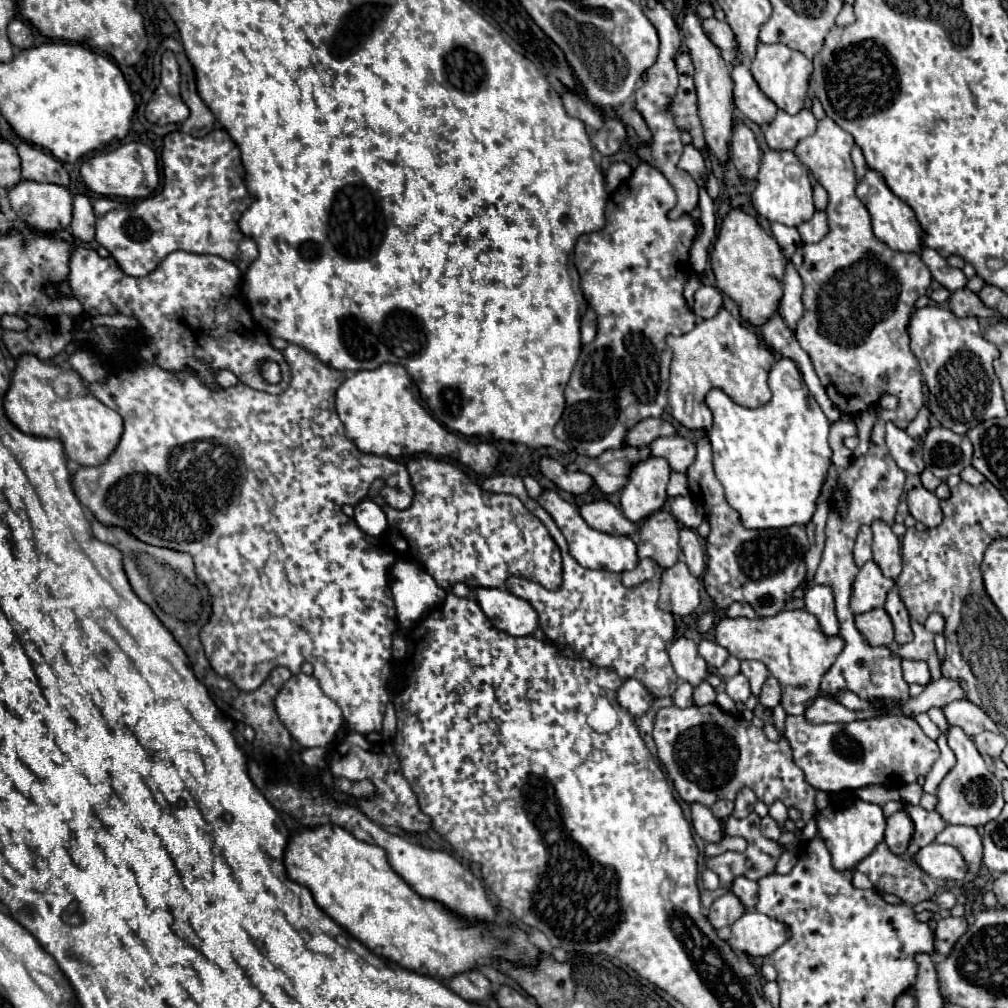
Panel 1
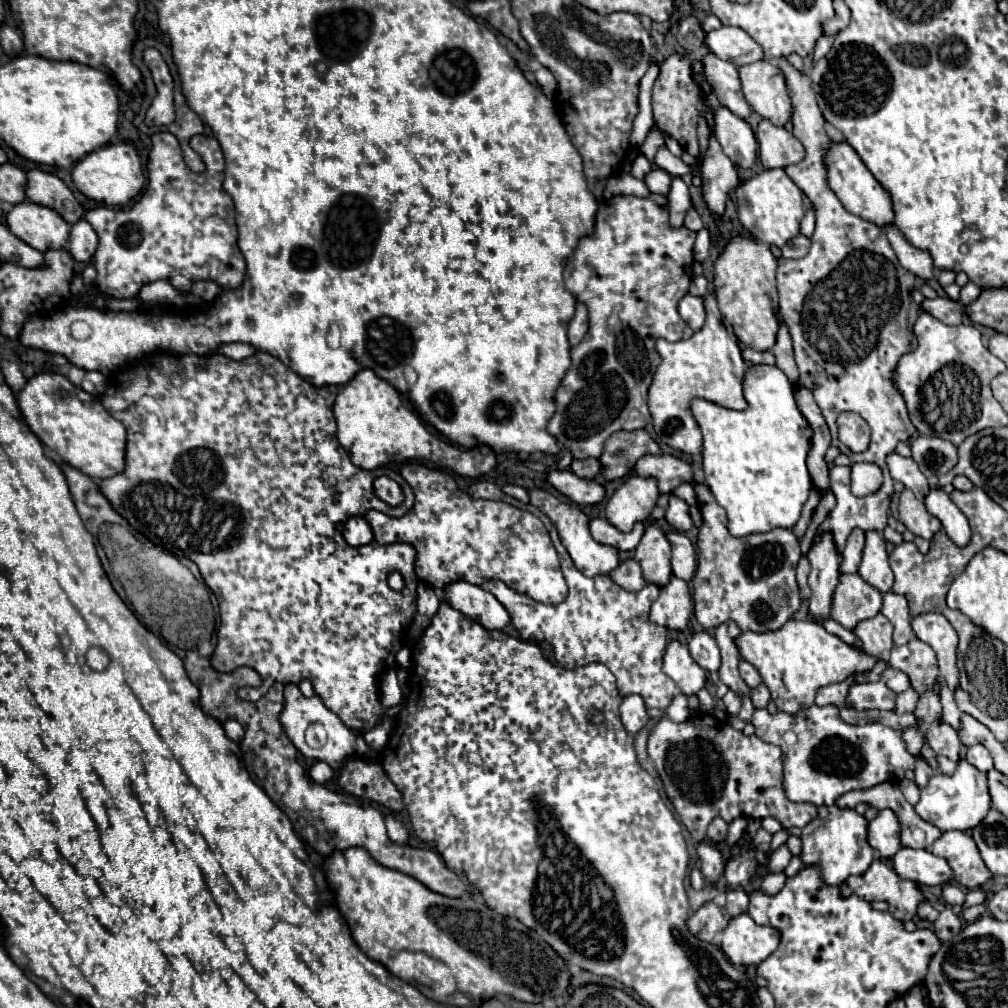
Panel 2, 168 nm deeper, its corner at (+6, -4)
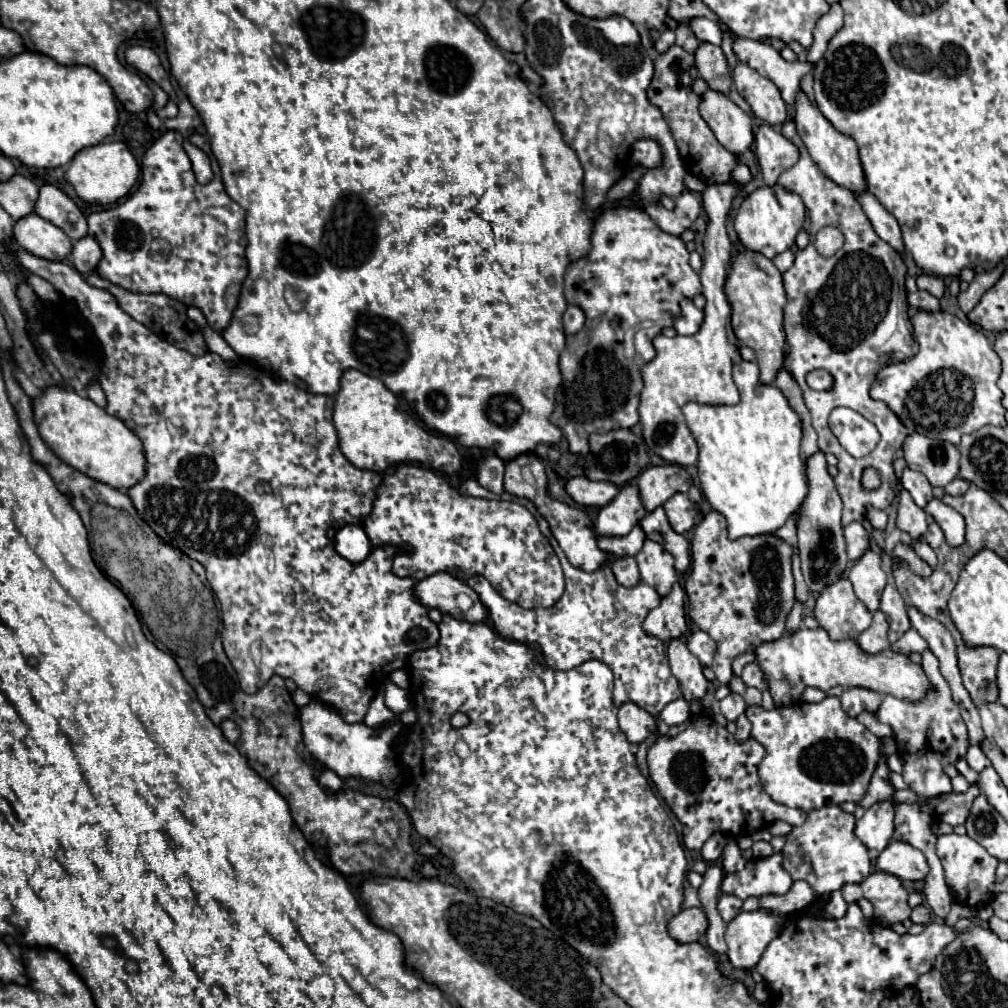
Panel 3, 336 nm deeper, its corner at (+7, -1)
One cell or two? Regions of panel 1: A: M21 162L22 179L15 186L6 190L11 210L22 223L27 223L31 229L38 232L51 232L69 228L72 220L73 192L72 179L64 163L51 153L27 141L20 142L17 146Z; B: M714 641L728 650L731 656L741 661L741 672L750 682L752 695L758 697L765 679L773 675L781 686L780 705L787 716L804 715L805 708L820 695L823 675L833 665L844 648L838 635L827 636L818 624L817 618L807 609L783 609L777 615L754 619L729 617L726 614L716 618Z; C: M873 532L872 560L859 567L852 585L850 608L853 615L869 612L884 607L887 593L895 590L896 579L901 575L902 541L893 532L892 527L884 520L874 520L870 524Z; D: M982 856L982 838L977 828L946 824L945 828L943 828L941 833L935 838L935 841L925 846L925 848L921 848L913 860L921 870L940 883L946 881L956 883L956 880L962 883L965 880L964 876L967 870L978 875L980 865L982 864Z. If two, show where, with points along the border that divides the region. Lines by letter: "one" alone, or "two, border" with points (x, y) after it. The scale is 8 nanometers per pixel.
A: two, border (22, 179), (50, 181), (70, 188)
B: two, border (741, 661), (743, 659), (758, 659), (768, 669), (770, 674)
C: two, border (872, 558), (880, 570), (895, 581)
D: two, border (934, 841), (952, 845), (960, 853), (968, 869)

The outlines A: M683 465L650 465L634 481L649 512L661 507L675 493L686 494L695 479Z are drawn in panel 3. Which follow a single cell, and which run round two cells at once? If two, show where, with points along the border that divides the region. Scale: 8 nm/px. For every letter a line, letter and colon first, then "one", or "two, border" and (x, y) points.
A: one

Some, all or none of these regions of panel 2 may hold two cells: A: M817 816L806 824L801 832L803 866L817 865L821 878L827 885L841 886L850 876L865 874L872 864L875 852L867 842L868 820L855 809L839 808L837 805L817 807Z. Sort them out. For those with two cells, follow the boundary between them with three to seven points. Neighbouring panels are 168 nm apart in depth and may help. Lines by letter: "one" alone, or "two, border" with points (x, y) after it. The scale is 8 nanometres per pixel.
A: one

